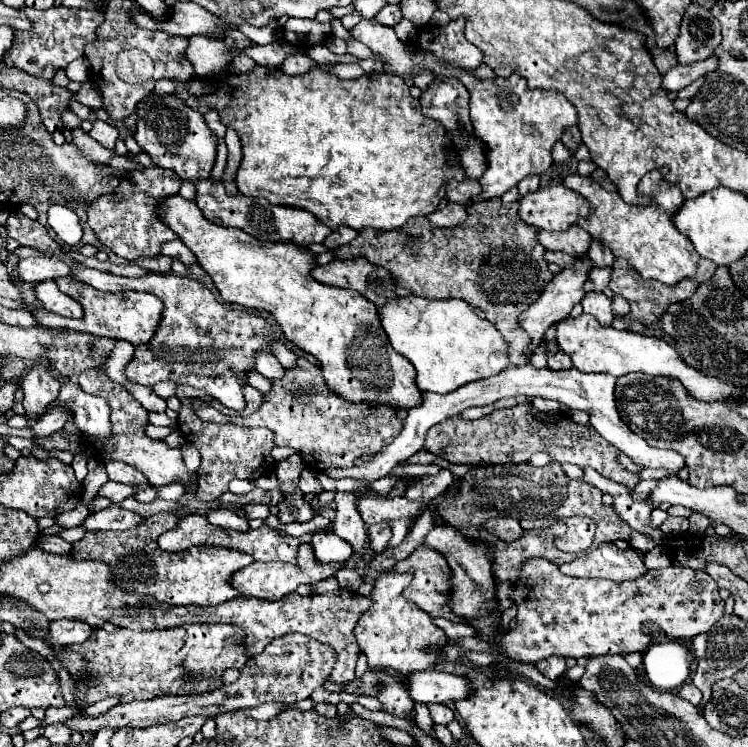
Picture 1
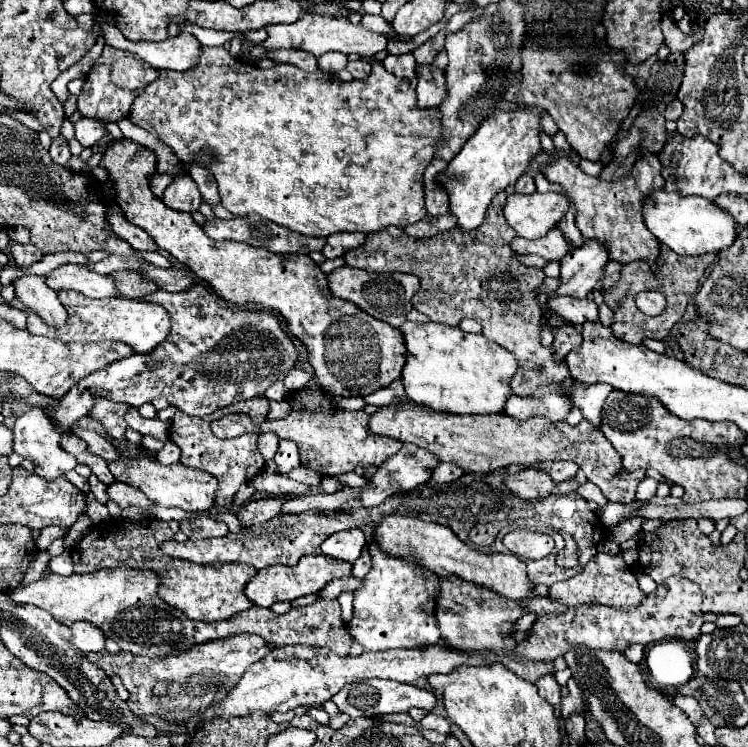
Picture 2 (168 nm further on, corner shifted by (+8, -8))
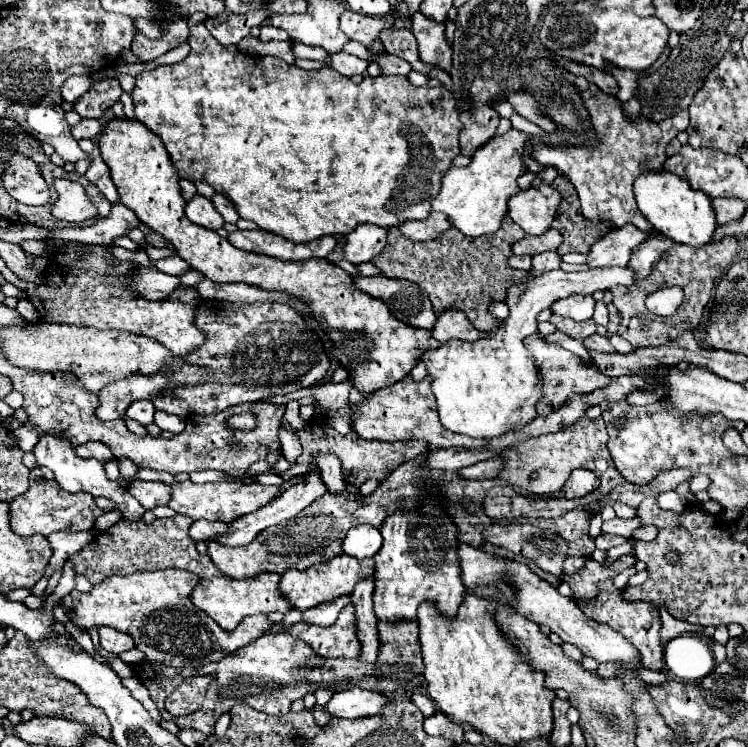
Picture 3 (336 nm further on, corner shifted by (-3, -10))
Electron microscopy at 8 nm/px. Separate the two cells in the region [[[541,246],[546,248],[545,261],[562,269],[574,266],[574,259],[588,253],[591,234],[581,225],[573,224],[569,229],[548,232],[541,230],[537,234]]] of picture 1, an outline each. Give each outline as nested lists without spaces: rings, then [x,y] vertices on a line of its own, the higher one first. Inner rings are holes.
[[[573,224],[562,231],[541,230],[537,234],[537,240],[540,240],[541,246],[546,250],[565,252],[575,259],[588,253],[592,237],[581,225]]]
[[[546,250],[544,257],[547,263],[556,264],[562,269],[574,266],[574,259],[565,252]]]

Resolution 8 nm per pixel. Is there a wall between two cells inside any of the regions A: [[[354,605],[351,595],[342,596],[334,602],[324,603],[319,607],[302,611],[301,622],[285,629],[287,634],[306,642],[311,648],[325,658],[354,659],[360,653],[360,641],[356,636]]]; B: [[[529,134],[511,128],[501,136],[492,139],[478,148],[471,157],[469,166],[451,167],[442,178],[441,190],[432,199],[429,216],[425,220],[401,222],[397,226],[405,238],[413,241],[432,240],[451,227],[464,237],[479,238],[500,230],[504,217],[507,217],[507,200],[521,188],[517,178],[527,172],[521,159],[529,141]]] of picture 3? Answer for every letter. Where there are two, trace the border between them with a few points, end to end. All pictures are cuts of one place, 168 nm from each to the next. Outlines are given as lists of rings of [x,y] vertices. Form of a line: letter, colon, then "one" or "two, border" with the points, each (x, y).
A: two, border (350, 604), (348, 603), (338, 613), (335, 621), (330, 625), (320, 626), (301, 622)
B: two, border (430, 210), (440, 211), (447, 218), (451, 226)

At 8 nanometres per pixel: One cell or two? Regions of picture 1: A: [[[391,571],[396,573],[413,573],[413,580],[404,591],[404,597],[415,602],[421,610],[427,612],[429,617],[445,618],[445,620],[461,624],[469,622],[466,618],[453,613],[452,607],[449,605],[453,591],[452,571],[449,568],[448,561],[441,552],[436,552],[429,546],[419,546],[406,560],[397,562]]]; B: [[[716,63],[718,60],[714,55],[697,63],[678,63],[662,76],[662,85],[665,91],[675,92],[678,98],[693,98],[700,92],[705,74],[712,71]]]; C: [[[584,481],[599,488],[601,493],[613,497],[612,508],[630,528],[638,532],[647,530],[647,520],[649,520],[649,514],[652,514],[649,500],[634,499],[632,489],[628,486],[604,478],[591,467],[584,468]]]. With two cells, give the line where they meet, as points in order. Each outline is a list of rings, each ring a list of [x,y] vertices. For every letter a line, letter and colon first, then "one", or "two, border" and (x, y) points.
A: one
B: two, border (703, 77), (701, 76), (682, 87), (676, 93)
C: one

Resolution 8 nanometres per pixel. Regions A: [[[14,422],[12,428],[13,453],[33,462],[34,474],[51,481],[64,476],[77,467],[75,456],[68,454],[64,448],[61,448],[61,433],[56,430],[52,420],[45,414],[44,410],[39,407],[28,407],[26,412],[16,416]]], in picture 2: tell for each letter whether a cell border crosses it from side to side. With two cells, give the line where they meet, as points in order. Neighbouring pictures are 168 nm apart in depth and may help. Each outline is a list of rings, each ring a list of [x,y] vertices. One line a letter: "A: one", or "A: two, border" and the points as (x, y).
A: one

